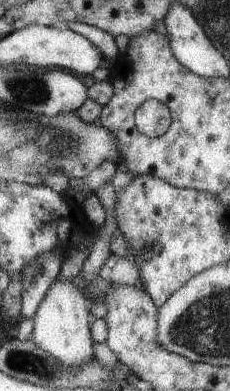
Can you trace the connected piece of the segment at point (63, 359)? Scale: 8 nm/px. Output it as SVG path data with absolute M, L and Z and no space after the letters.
M56 280L49 289L45 300L39 305L34 321L31 340L43 351L51 355L63 368L83 368L96 359L91 327L92 318L89 301L74 284L75 280Z

